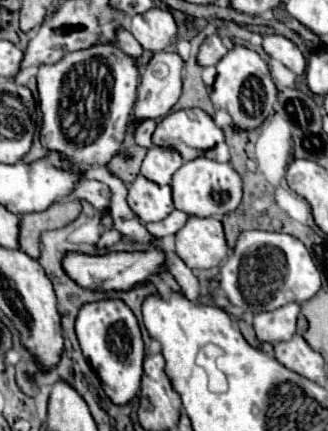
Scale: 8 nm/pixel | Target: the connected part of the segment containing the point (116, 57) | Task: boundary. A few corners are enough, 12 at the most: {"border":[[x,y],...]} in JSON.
{"border":[[117,44],[37,74],[39,140],[75,166],[119,152],[139,70]]}

